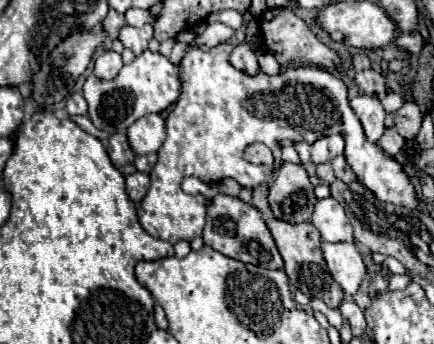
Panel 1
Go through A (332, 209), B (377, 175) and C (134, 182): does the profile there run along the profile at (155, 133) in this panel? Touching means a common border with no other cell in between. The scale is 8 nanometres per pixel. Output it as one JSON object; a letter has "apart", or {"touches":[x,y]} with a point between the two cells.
{"A":"apart","B":{"touches":[165,133]},"C":"apart"}

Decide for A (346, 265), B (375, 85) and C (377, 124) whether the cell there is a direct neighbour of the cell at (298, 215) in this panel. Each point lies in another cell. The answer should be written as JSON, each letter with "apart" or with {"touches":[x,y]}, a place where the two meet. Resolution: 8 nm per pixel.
{"A":"apart","B":"apart","C":"apart"}

